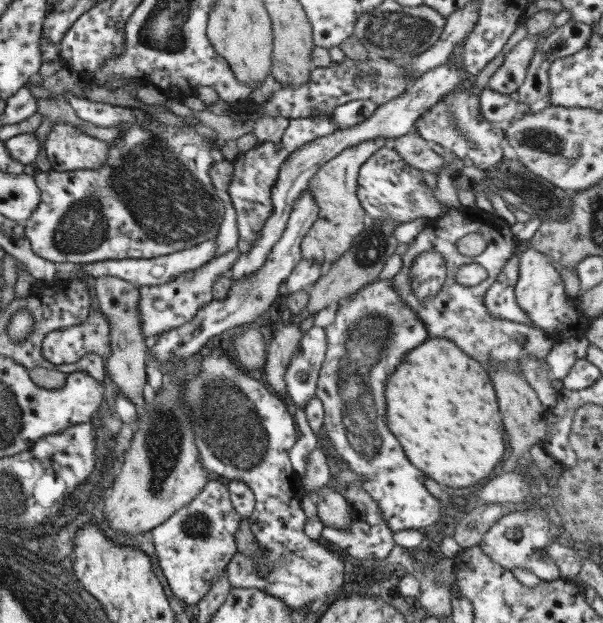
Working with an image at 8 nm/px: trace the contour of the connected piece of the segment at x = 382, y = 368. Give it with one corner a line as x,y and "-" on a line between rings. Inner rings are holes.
374,281
372,285
364,285
356,291
348,301
338,305
338,311
330,325
324,327
326,333
326,355
320,365
318,381
316,381
316,397
324,405
324,421
322,429
328,441
328,449
336,461
342,461
360,481
354,485
364,489
370,495
372,503
378,507
380,521
388,525
392,533
402,529
426,529
428,525
436,525
440,521
440,503
426,489
426,475
408,463
398,439
390,433
386,421
386,383
388,377
402,365
402,359
420,347
428,333
424,323
416,317
416,313
392,291
392,281

